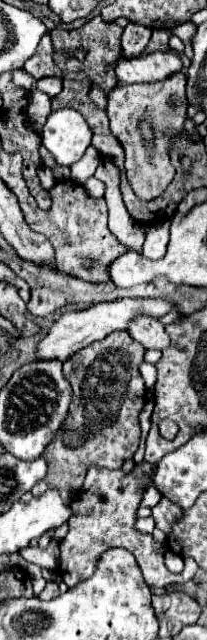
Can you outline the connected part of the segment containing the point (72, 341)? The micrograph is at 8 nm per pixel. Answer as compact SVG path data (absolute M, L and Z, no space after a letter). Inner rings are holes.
M120 299L120 301L112 301L112 303L98 303L92 305L84 311L72 311L72 313L64 313L56 319L56 323L50 327L48 335L38 343L36 349L36 361L66 361L72 355L76 355L80 349L88 347L94 341L100 341L104 337L108 337L114 331L122 331L126 329L126 325L130 323L130 317L136 315L148 315L148 317L160 317L164 313L172 311L172 301L168 299Z

